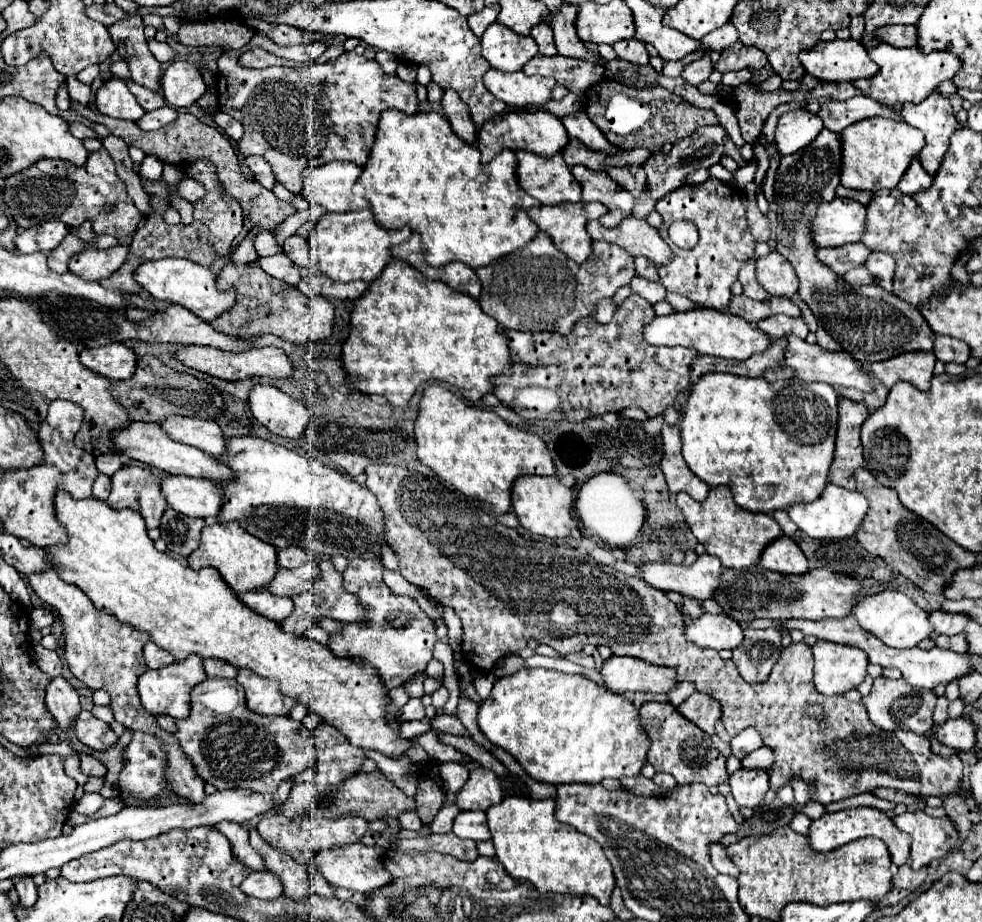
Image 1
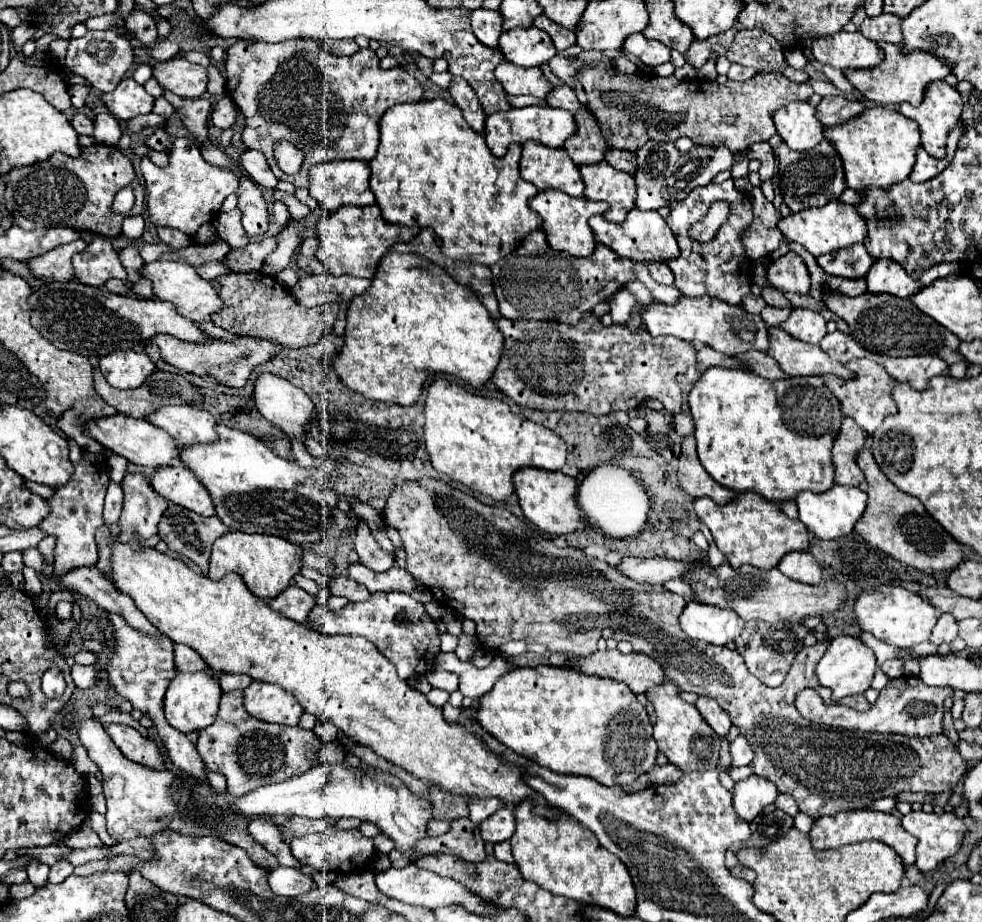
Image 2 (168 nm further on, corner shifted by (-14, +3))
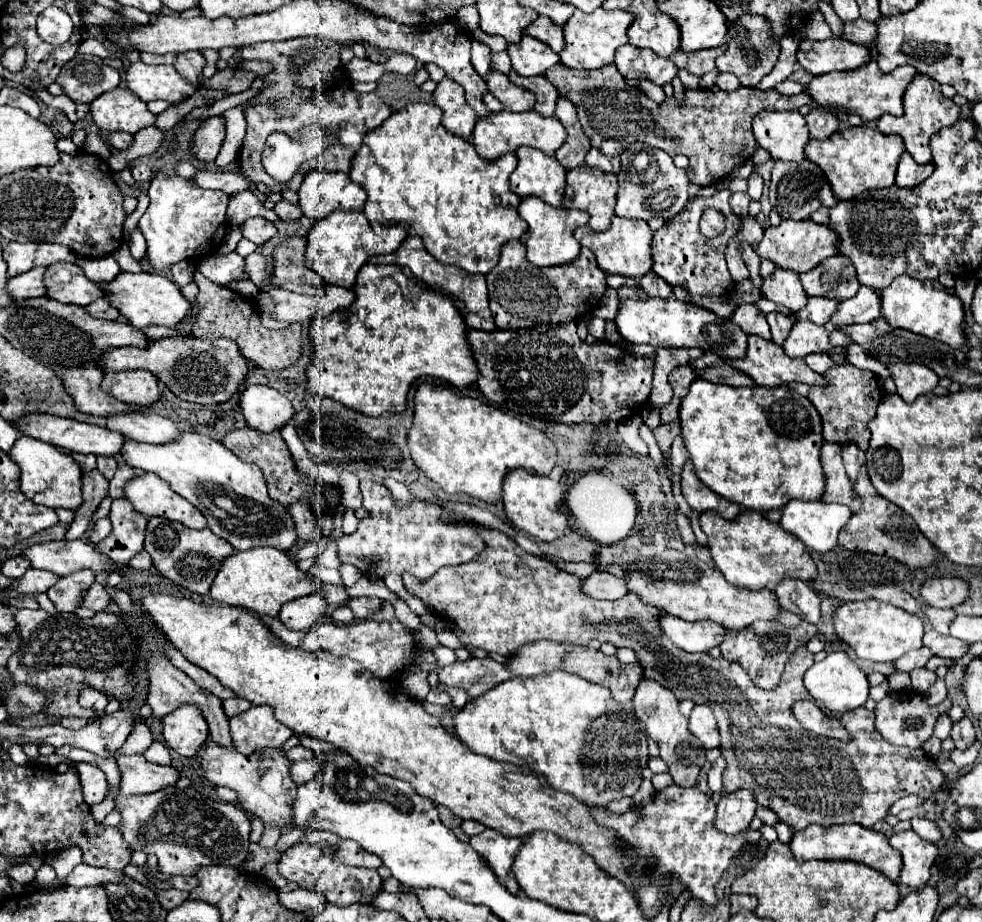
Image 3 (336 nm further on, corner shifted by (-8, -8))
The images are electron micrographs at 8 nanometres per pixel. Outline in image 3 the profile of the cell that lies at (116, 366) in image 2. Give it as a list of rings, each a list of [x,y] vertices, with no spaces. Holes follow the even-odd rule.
[[[108,371],[104,375],[102,389],[118,401],[138,407],[152,407],[162,395],[160,383],[150,371]]]

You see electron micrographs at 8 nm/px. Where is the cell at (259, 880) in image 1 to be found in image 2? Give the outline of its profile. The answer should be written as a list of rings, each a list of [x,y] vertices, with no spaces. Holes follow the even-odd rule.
[[[282,866],[268,872],[268,884],[274,894],[286,898],[306,894],[310,888],[314,888],[314,880],[310,876],[302,874],[298,868],[282,868]]]

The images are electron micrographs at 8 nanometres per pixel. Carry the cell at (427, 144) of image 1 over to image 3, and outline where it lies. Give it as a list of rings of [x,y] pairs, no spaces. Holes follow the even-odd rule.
[[[410,103],[392,113],[380,127],[368,131],[348,177],[368,193],[364,215],[374,229],[398,223],[408,235],[418,235],[440,263],[486,275],[496,267],[500,249],[526,233],[516,213],[520,197],[508,185],[518,159],[514,153],[494,161],[482,159],[472,143],[448,133],[440,119],[440,107],[428,103]]]

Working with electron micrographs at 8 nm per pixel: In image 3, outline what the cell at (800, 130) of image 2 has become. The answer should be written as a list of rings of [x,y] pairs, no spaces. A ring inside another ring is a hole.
[[[762,111],[754,117],[756,143],[776,161],[804,161],[808,127],[798,111]]]

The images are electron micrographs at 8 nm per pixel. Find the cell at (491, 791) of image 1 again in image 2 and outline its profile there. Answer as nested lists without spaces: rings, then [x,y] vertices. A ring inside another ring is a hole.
[[[468,798],[470,820],[474,824],[480,824],[482,820],[486,820],[490,814],[494,814],[502,806],[504,802],[500,798]]]

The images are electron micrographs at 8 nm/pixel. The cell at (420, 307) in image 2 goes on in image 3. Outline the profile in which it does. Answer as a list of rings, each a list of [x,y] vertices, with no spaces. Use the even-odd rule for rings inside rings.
[[[364,265],[358,271],[354,293],[356,301],[348,305],[348,309],[338,309],[328,319],[324,319],[326,321],[320,335],[319,318],[315,317],[311,321],[309,334],[314,356],[306,369],[308,391],[338,401],[368,417],[380,417],[404,413],[408,389],[420,375],[440,377],[458,389],[466,389],[476,381],[478,369],[466,343],[468,329],[450,299],[424,287],[398,265]]]

